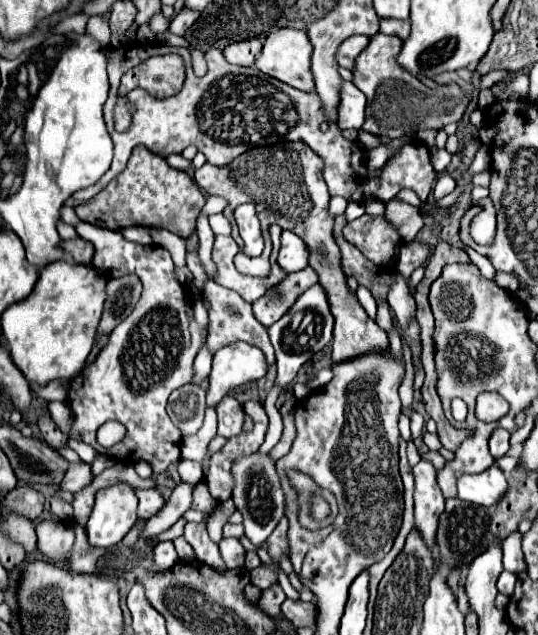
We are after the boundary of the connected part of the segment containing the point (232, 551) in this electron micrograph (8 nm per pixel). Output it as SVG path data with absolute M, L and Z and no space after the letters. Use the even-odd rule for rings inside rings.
M233 537L221 539L219 549L221 549L223 561L225 561L225 565L229 569L237 569L237 567L245 565L245 549L243 549L243 545L241 545L239 539L233 539Z

